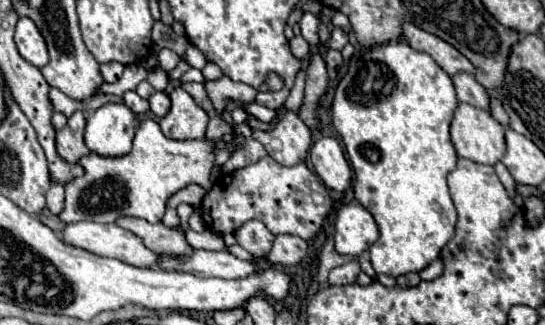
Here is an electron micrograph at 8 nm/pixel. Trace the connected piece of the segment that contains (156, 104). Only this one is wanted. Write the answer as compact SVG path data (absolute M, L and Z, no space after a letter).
M155 92L150 99L150 111L156 115L156 117L164 117L167 114L167 95L163 92Z

